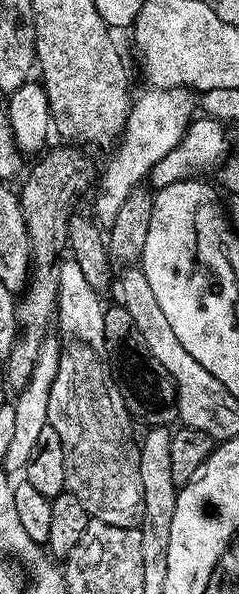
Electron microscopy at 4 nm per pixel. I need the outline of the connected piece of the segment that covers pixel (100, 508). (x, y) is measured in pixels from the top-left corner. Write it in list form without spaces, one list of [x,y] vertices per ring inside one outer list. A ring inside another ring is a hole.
[[[65,259],[60,264],[55,329],[60,336],[61,354],[58,371],[51,383],[47,421],[51,427],[55,427],[59,443],[63,443],[67,492],[83,503],[92,520],[131,529],[140,526],[141,518],[145,515],[143,479],[139,475],[141,450],[138,438],[133,438],[134,422],[123,403],[123,395],[119,395],[107,337],[105,341],[105,309],[101,306],[103,297],[95,292],[91,283],[87,283],[77,261]]]

